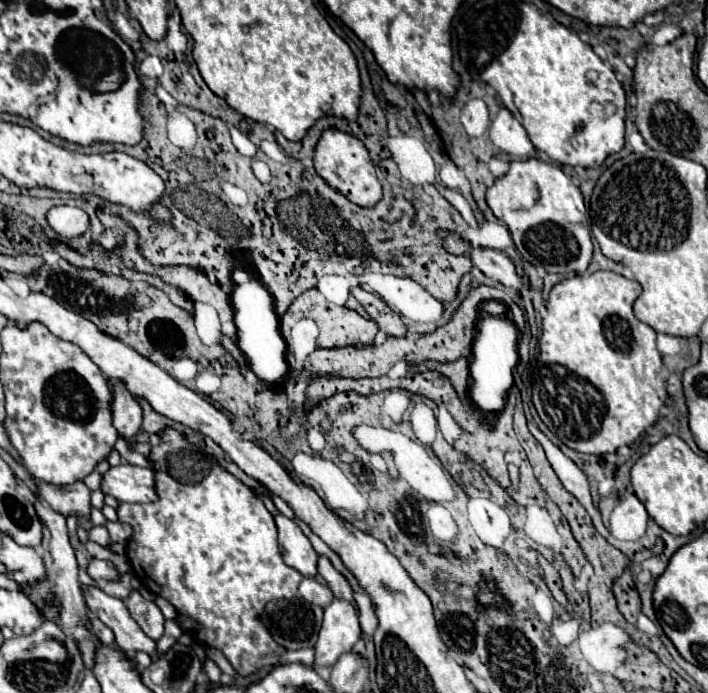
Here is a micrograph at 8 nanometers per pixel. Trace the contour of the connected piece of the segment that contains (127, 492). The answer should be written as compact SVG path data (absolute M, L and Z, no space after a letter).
M131 464L111 466L101 478L101 492L119 502L153 502L157 498L153 470Z

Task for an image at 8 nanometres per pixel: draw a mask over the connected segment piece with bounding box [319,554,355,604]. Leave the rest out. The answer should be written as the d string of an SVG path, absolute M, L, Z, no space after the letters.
M319 554L319 574L327 580L329 588L331 588L333 594L335 594L335 598L343 598L343 600L349 600L351 604L355 604L355 600L353 600L353 590L351 590L347 578L345 578L345 576L331 564L331 560L329 560L327 556L323 556L323 554Z

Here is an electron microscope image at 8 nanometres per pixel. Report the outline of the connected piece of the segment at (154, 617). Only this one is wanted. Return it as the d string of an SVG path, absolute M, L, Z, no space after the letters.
M133 592L127 600L125 600L133 620L141 626L141 630L153 638L153 640L159 640L163 636L163 624L165 624L165 618L161 614L161 610L157 608L155 602L151 600L145 600L139 592Z

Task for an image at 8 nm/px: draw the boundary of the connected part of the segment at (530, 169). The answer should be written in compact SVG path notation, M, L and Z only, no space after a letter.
M537 158L511 162L509 172L487 190L487 204L509 226L517 250L529 264L541 266L549 274L583 274L587 270L593 258L587 208L581 190L561 168Z

